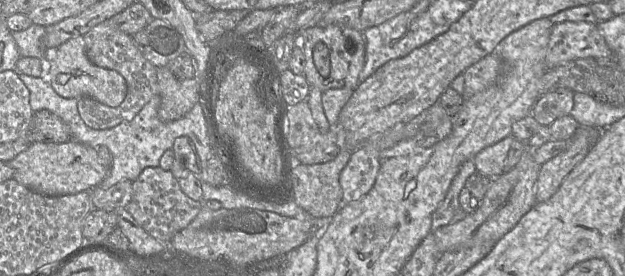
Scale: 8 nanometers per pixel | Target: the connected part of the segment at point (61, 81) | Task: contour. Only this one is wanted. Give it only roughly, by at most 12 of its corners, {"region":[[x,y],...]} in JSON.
{"region":[[83,36],[50,54],[49,83],[63,98],[90,97],[110,107],[127,85],[92,63]]}

